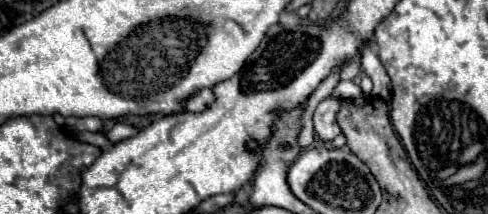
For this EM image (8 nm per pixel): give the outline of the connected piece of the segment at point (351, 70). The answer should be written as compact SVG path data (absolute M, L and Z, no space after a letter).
M357 52L353 58L351 58L351 62L349 64L345 64L345 66L341 69L340 80L353 80L358 74L361 66L361 52Z

